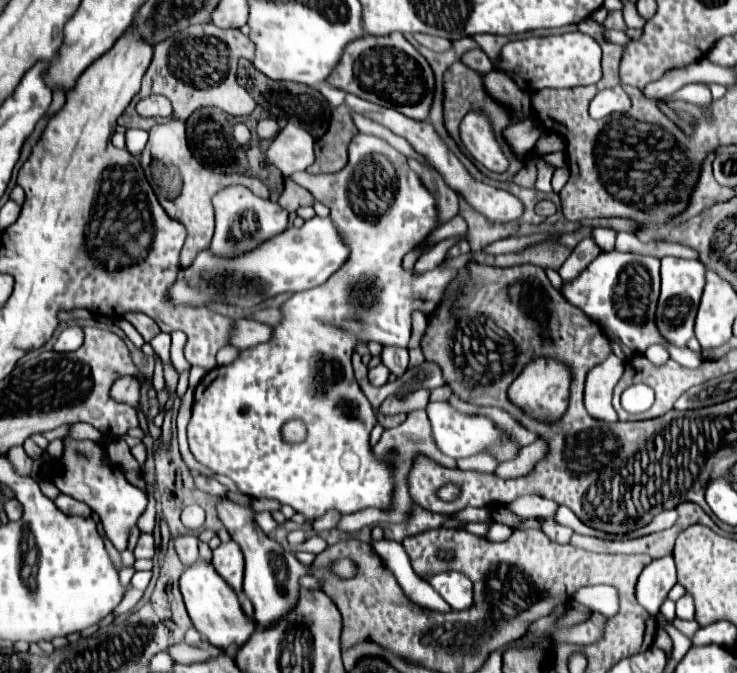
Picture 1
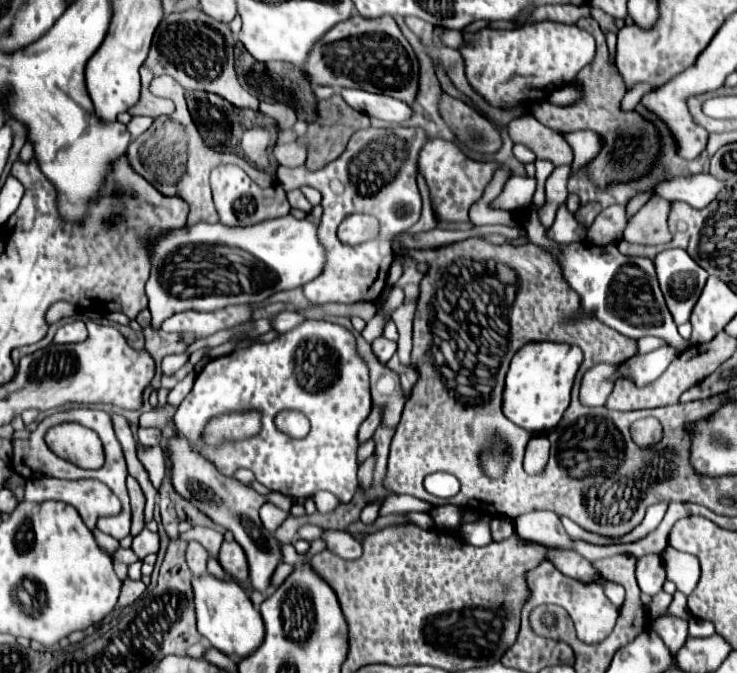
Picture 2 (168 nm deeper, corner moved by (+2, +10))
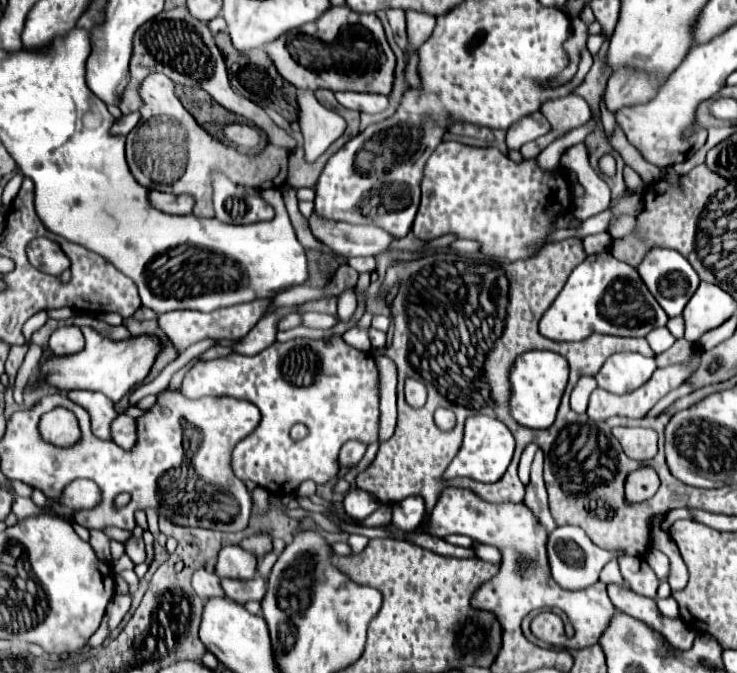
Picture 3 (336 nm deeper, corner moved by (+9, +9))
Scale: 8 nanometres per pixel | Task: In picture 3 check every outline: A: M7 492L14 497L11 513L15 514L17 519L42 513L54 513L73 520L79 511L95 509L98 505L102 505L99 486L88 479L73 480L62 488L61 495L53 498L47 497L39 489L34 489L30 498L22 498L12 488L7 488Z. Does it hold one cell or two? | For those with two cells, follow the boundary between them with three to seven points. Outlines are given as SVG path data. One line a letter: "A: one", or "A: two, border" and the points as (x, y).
A: two, border (30, 497), (39, 507), (47, 507), (52, 512)

